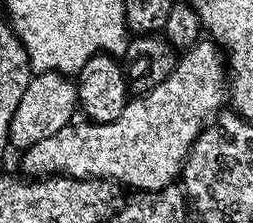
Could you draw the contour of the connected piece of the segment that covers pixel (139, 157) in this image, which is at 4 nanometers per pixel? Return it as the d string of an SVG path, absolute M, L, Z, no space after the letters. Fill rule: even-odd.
M201 41L187 48L177 58L176 67L168 77L147 94L129 98L122 114L109 123L89 123L73 121L67 127L58 129L54 137L38 141L38 145L23 148L20 167L25 176L47 177L50 175L73 175L76 179L107 179L117 184L129 183L132 189L141 191L163 191L173 186L172 182L181 178L184 158L192 147L192 142L200 136L214 113L226 103L226 59L220 47L212 41Z

